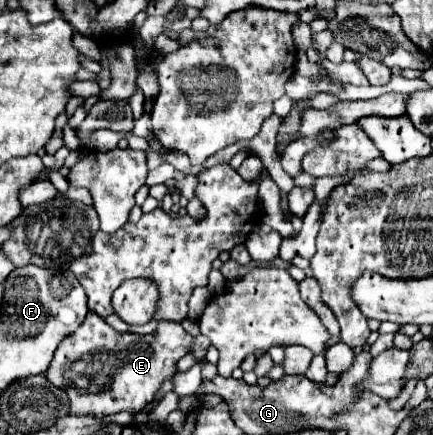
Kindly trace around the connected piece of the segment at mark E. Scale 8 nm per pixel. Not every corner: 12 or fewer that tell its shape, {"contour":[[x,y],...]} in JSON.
{"contour":[[94,312],[46,378],[68,414],[140,412],[194,338],[116,332]]}

